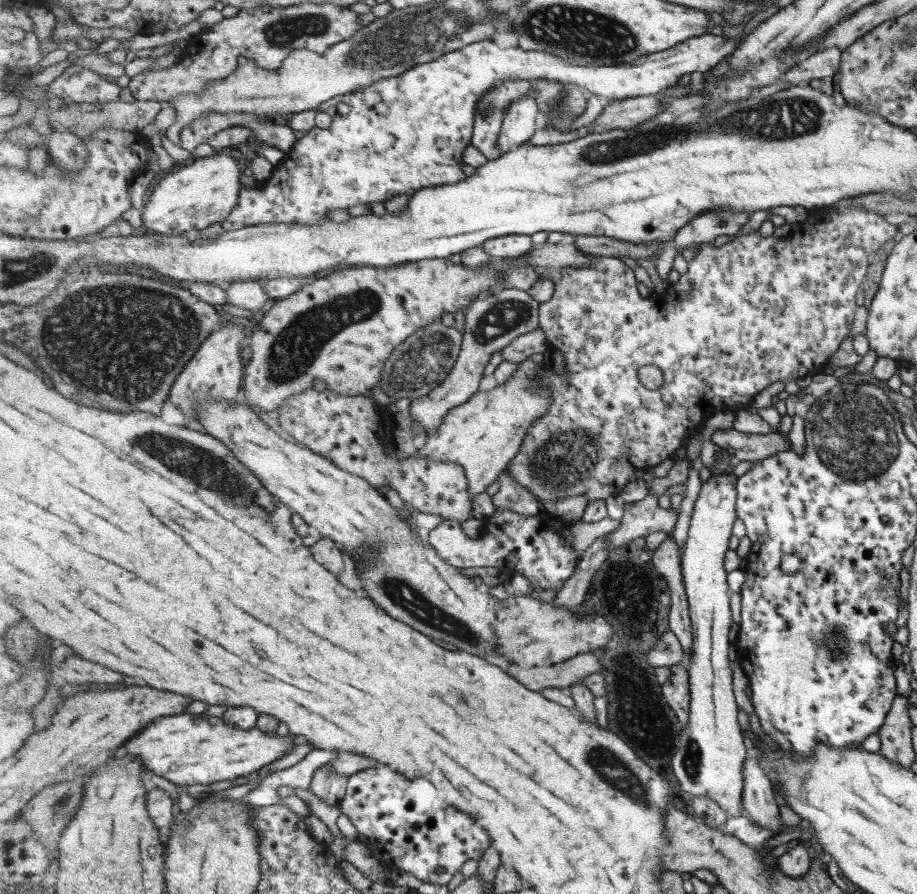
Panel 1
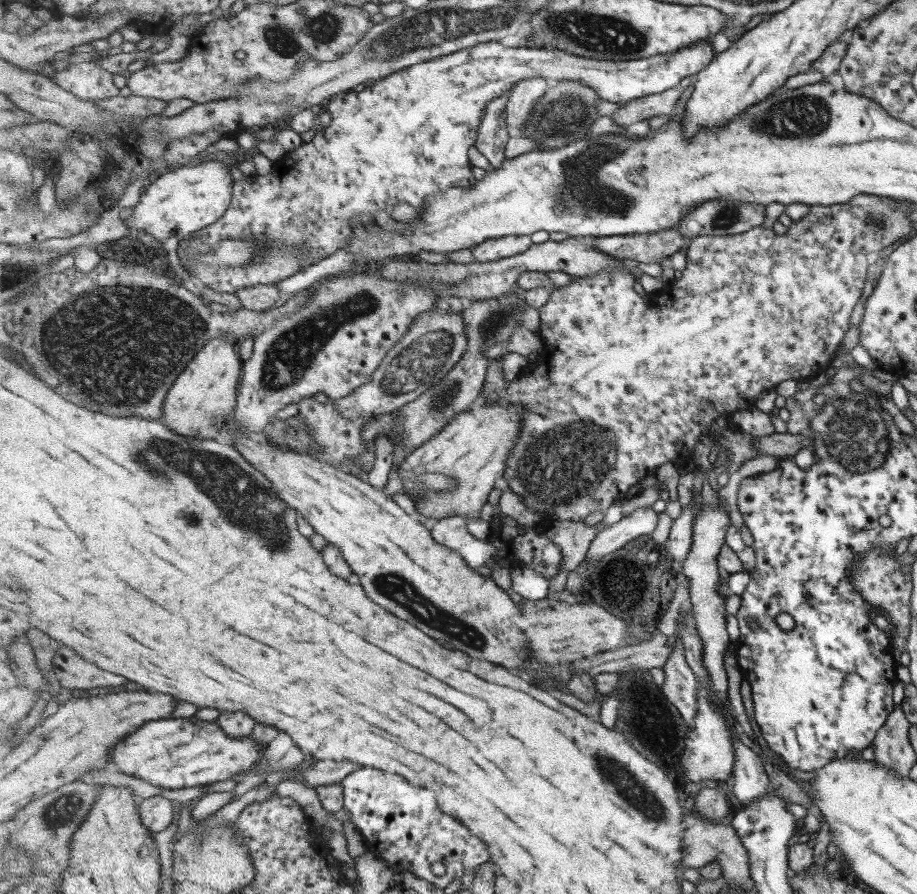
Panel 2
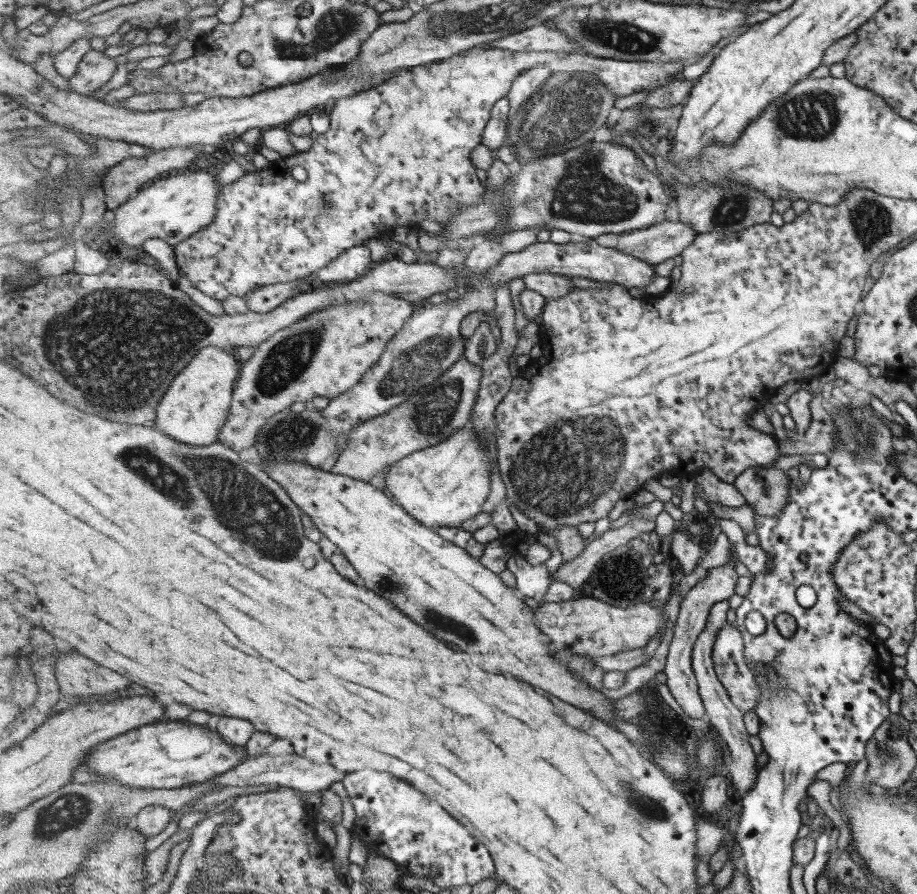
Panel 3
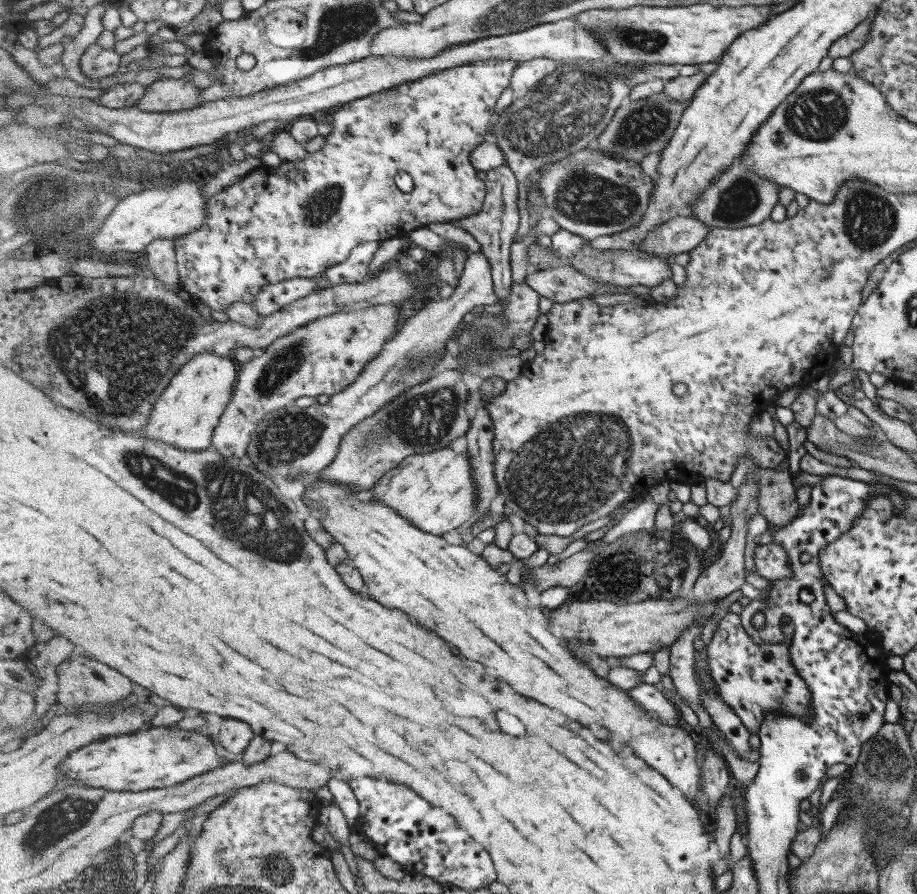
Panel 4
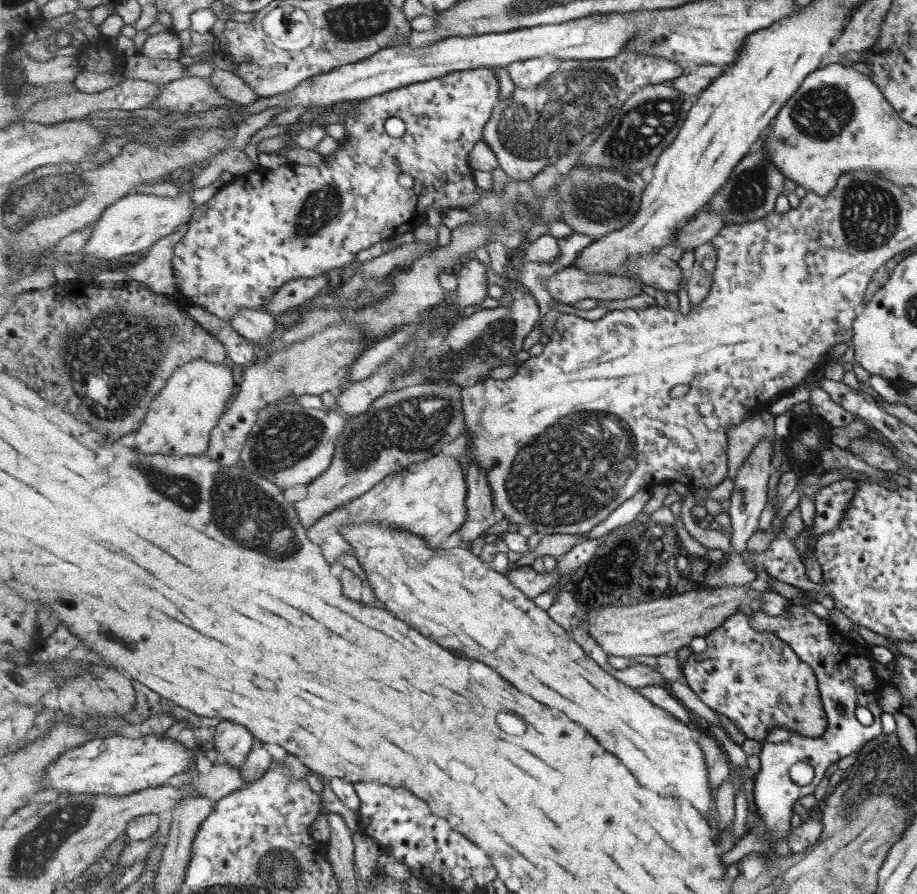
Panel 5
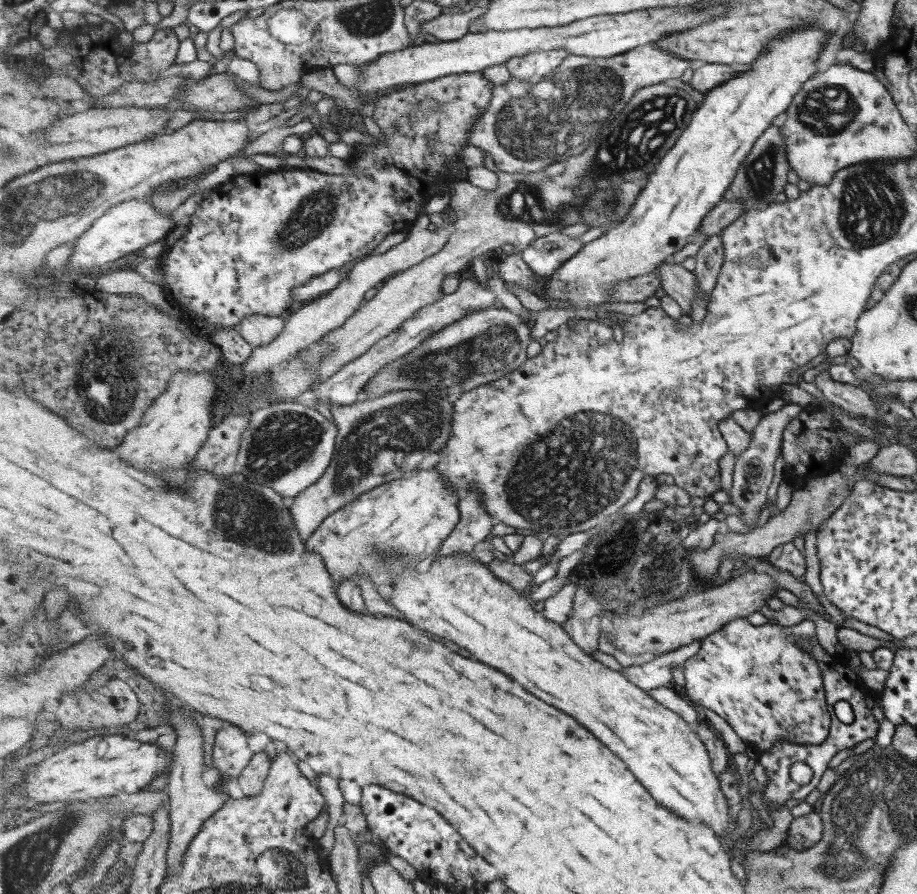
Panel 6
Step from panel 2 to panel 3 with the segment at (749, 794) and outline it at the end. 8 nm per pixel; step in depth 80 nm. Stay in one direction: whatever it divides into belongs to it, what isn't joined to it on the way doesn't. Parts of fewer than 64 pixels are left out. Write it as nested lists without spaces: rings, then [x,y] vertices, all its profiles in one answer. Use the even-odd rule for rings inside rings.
[[[703,636],[697,638],[697,644],[693,648],[693,670],[698,678],[698,686],[706,706],[708,718],[728,745],[731,757],[733,757],[733,764],[727,766],[725,772],[732,777],[735,790],[746,794],[754,787],[756,781],[758,772],[757,768],[755,768],[756,756],[753,754],[753,748],[751,748],[751,742],[749,742],[749,734],[747,733],[747,728],[745,728],[745,722],[743,722],[744,712],[741,712],[741,709],[733,704],[729,692],[723,686],[714,668],[714,660],[712,658],[714,644],[705,644],[705,642],[707,642],[707,638],[703,638]]]

